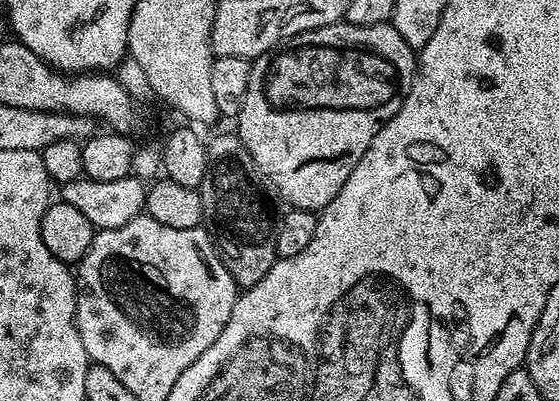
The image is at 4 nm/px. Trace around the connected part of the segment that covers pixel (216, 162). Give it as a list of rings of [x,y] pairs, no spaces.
[[[233,131],[226,132],[223,136],[216,137],[214,141],[211,139],[209,143],[207,143],[206,153],[208,154],[208,170],[204,170],[204,182],[200,189],[202,193],[202,224],[206,231],[209,232],[211,238],[214,239],[214,245],[218,248],[218,255],[222,257],[224,266],[228,266],[228,274],[232,274],[232,278],[238,283],[239,289],[245,290],[256,286],[256,282],[260,282],[260,278],[264,278],[264,274],[268,274],[268,270],[272,270],[275,260],[278,259],[278,251],[276,250],[278,220],[276,219],[276,212],[274,216],[274,204],[270,201],[271,193],[268,191],[267,181],[260,178],[256,162],[252,162],[252,154],[248,154],[244,142]]]

